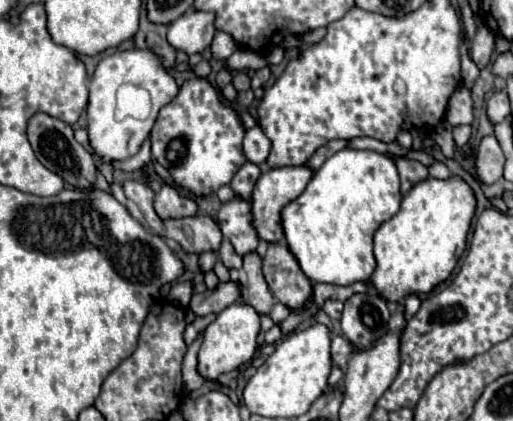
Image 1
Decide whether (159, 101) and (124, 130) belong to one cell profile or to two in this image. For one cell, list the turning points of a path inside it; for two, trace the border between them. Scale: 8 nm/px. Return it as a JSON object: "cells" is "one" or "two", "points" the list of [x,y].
{"cells":"one","points":[[150,120]]}

